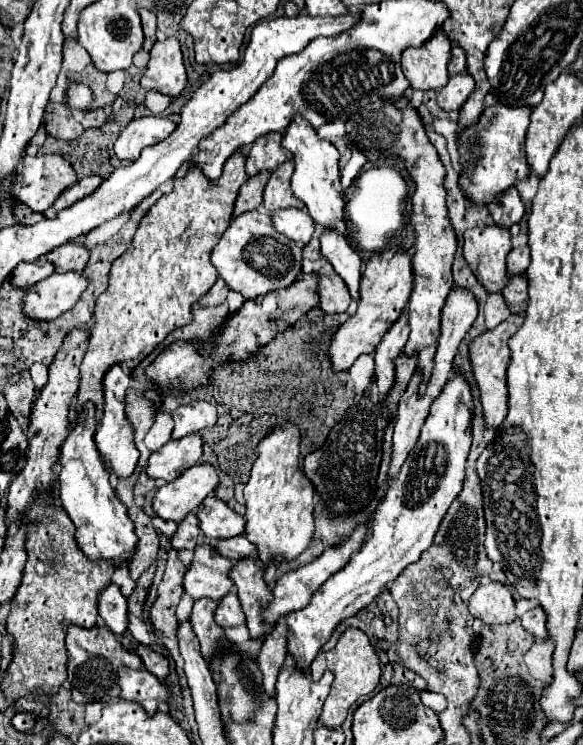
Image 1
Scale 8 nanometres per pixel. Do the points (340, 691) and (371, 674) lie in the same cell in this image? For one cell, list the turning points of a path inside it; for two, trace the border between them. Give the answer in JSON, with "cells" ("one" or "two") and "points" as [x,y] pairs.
{"cells":"one","points":[[356,687]]}

